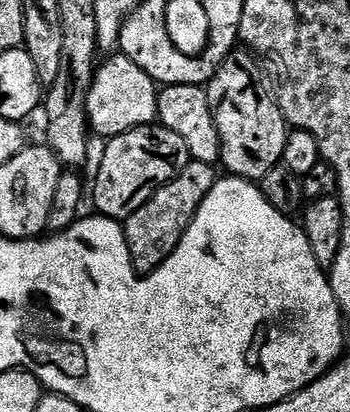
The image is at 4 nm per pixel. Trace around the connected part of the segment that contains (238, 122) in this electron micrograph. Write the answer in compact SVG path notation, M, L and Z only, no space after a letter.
M236 49L215 70L215 75L212 77L211 82L206 84L205 87L209 101L211 102L211 109L215 113L217 133L221 137L219 163L221 167L227 170L224 172L228 176L237 179L250 179L252 181L263 179L265 173L269 173L269 169L280 166L283 158L289 124L281 113L279 104L275 102L274 94L265 86L264 75L265 72L259 60L250 51Z

